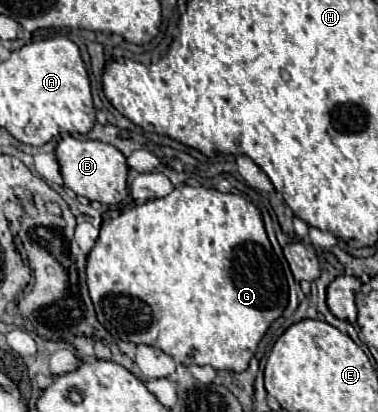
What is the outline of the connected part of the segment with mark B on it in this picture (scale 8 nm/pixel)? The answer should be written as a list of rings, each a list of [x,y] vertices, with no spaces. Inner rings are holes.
[[[64,137],[58,141],[56,157],[60,163],[64,185],[76,195],[82,195],[90,201],[98,201],[102,205],[118,205],[128,197],[128,165],[126,157],[116,147],[94,139],[80,141],[74,137]]]

